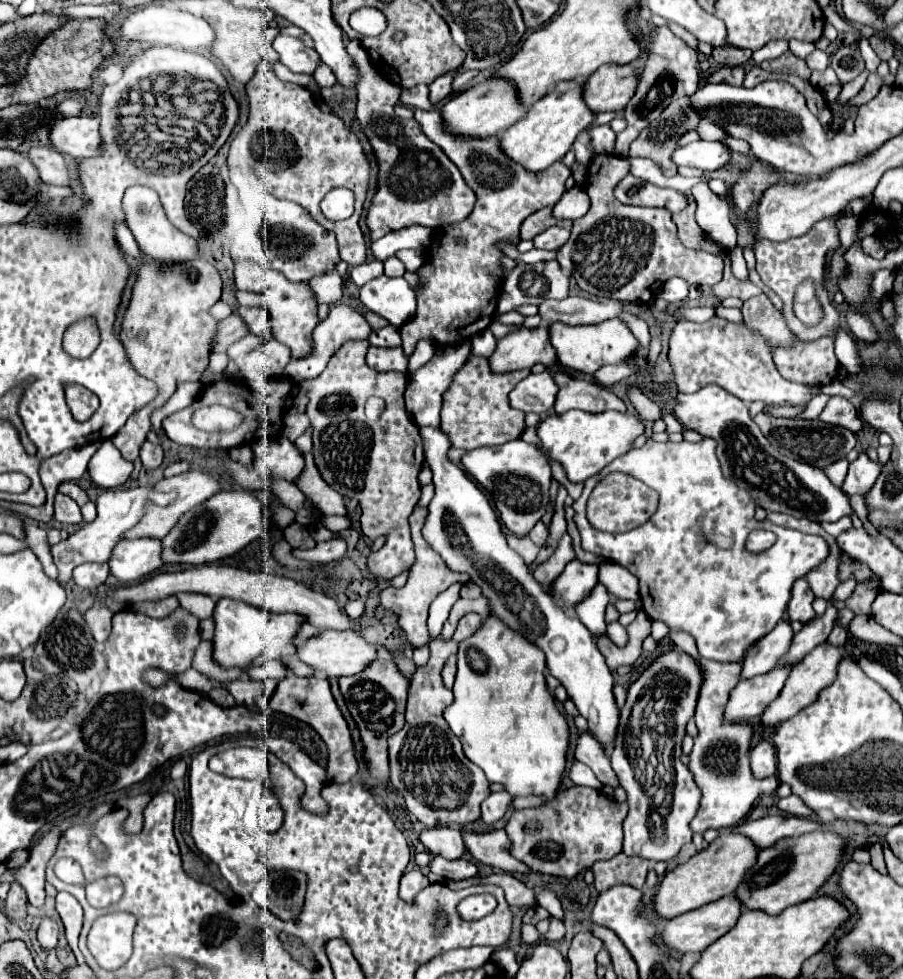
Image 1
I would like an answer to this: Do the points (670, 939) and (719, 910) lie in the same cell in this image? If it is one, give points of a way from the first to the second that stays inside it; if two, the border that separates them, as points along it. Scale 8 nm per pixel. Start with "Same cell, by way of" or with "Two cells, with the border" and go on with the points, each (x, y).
Same cell, by way of (683, 929)

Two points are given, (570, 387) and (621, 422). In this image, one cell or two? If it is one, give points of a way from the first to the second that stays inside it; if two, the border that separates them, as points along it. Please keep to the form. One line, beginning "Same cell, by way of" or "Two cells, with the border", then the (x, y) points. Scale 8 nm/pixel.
Two cells, with the border (553, 412), (558, 415), (563, 415), (570, 409), (579, 409), (590, 413), (603, 413), (609, 410), (626, 412)

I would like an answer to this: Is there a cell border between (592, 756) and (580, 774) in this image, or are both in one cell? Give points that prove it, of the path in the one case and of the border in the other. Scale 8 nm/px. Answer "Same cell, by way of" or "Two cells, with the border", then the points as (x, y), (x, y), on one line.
Two cells, with the border (575, 760), (581, 761), (582, 763), (584, 763), (584, 765), (587, 765), (594, 772), (594, 775), (596, 775), (596, 777), (603, 783), (603, 786)

